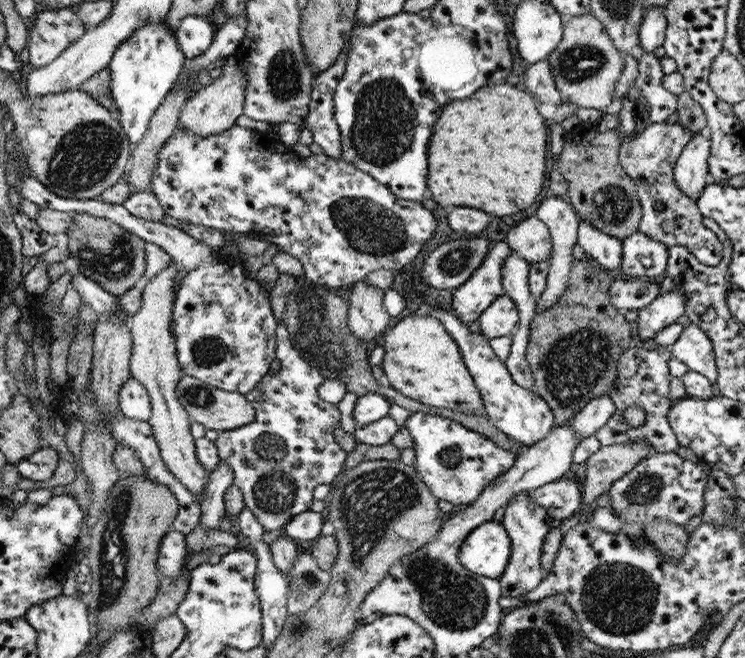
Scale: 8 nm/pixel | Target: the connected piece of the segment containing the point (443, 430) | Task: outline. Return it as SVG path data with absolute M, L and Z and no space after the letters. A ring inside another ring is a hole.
M412 412L404 425L414 440L414 450L416 463L413 467L416 469L422 482L428 486L431 493L440 501L451 502L457 508L472 504L482 491L490 485L496 478L512 468L516 456L503 448L498 448L496 443L483 434L474 432L459 422L450 418L444 418L428 412Z

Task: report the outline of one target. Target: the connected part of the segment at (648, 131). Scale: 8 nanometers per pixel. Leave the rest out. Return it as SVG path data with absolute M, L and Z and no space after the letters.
M665 122L650 123L644 127L635 137L626 137L621 141L619 148L619 161L628 176L636 181L637 196L640 198L642 210L639 232L650 239L660 242L666 247L685 246L700 263L706 266L716 266L723 258L723 245L712 230L703 224L702 213L699 209L699 200L688 198L682 194L682 189L674 178L674 167L683 148L691 141L695 132L686 130L677 122L669 125Z

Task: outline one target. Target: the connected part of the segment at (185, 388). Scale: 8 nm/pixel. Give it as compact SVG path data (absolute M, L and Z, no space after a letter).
M182 375L178 384L178 397L190 415L190 421L204 425L206 430L234 430L255 421L255 407L247 401L246 395L222 390L202 379Z

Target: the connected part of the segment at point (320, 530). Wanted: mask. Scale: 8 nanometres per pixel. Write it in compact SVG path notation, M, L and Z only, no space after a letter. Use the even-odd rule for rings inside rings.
M311 509L295 514L285 524L283 534L291 539L314 540L316 536L324 534L329 529L326 513L314 512Z

